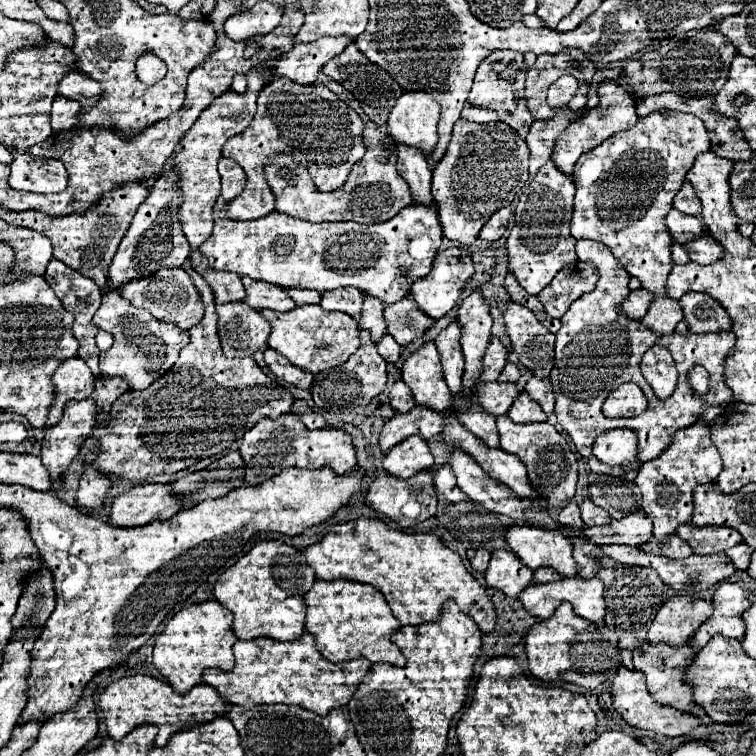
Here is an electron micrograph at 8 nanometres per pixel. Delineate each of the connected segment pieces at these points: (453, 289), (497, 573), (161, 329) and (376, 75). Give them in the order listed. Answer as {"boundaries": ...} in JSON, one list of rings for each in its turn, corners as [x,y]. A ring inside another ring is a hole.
{"boundaries":[[[[450,247],[450,249],[444,249],[436,255],[434,259],[434,265],[432,265],[432,271],[426,275],[426,277],[420,277],[412,283],[410,287],[410,295],[412,299],[418,303],[418,309],[426,315],[430,315],[432,319],[440,319],[442,315],[446,315],[456,303],[458,303],[458,297],[460,297],[460,291],[464,287],[464,283],[468,281],[468,277],[474,273],[472,269],[472,259],[468,255],[466,249],[460,249],[460,247]]],[[[494,551],[484,577],[488,587],[518,599],[520,593],[532,583],[532,569],[528,569],[512,551]]],[[[114,289],[102,293],[102,305],[94,315],[94,325],[114,337],[114,345],[100,353],[100,371],[106,377],[124,379],[130,389],[146,389],[160,379],[174,363],[180,349],[188,343],[188,333],[170,323],[152,319],[150,311],[136,309],[124,301]]],[[[350,43],[348,49],[344,49],[344,51],[342,51],[340,55],[336,55],[330,63],[326,63],[326,65],[322,67],[322,73],[328,75],[328,77],[332,77],[334,81],[342,83],[342,85],[360,101],[360,105],[366,105],[366,107],[362,107],[362,109],[364,109],[364,113],[368,115],[368,119],[374,121],[376,125],[384,125],[384,123],[388,121],[388,113],[390,113],[394,101],[398,99],[398,95],[402,95],[402,87],[400,87],[390,75],[386,75],[384,69],[380,69],[380,67],[376,67],[372,61],[368,61],[368,59],[364,57],[364,53],[360,53],[360,51],[356,49],[354,43]]]]}

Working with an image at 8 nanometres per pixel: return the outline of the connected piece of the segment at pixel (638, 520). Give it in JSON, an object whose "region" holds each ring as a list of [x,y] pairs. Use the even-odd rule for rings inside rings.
{"region":[[[634,511],[604,527],[584,527],[582,533],[596,545],[642,545],[652,539],[652,521],[644,511]]]}

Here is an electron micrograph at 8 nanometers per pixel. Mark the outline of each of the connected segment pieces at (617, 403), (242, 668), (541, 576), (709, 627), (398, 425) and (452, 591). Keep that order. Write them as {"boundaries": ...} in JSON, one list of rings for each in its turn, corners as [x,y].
{"boundaries":[[[[626,383],[612,391],[604,403],[606,417],[636,417],[648,407],[642,389],[634,383]]],[[[302,633],[294,641],[276,641],[268,637],[256,637],[234,643],[234,669],[204,669],[204,683],[212,685],[228,703],[252,707],[256,703],[286,703],[300,705],[318,715],[328,715],[332,709],[342,707],[352,697],[352,691],[372,665],[368,659],[350,659],[344,663],[332,663],[316,651],[314,637]]],[[[540,567],[540,569],[534,571],[536,583],[550,583],[550,581],[556,581],[556,579],[560,579],[560,575],[552,567]]],[[[730,581],[718,585],[712,597],[714,613],[708,621],[704,621],[690,639],[694,649],[702,649],[714,635],[742,639],[744,637],[744,621],[742,613],[750,607],[746,591]]],[[[414,405],[408,413],[396,413],[384,427],[380,435],[380,447],[382,451],[390,451],[396,443],[420,435],[424,439],[430,439],[438,435],[448,421],[448,415],[442,415],[440,411],[434,411],[426,405]]],[[[360,517],[340,523],[336,531],[326,533],[314,545],[308,545],[304,555],[318,579],[350,579],[380,589],[394,617],[404,625],[436,619],[442,603],[454,599],[458,607],[478,623],[482,633],[494,631],[496,613],[484,587],[480,587],[480,583],[464,569],[460,555],[448,549],[434,533],[398,531],[390,529],[380,519]]]]}

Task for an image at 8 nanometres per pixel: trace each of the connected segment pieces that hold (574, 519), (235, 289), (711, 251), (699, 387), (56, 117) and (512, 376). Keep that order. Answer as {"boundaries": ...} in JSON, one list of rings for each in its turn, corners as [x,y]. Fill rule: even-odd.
{"boundaries":[[[[570,503],[570,505],[566,505],[566,507],[560,511],[558,521],[560,521],[564,527],[582,529],[584,523],[582,523],[582,517],[580,517],[580,507],[578,507],[578,503]]],[[[210,267],[202,273],[202,269],[198,269],[200,275],[204,277],[204,281],[210,285],[212,293],[214,293],[214,301],[216,303],[230,303],[230,301],[242,301],[244,297],[244,287],[240,281],[240,275],[236,273],[220,273],[220,271],[212,271]]],[[[706,237],[706,239],[698,239],[698,241],[692,241],[688,245],[688,255],[692,261],[700,263],[700,265],[710,265],[710,263],[716,263],[718,259],[722,259],[724,255],[724,247],[712,239],[712,237]]],[[[694,365],[690,371],[688,371],[688,381],[692,385],[692,391],[696,397],[704,399],[708,395],[708,383],[710,383],[710,375],[704,367],[700,365]]],[[[58,95],[52,105],[52,131],[60,133],[76,127],[76,115],[80,113],[80,107],[80,103]]],[[[508,361],[506,367],[502,369],[498,381],[500,381],[500,383],[506,383],[506,381],[514,381],[514,383],[516,383],[518,379],[520,379],[520,369],[518,369],[518,365],[512,363],[512,361]]]]}

